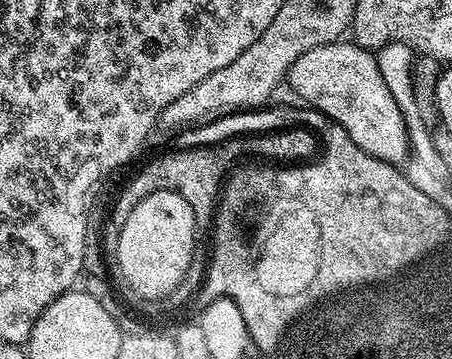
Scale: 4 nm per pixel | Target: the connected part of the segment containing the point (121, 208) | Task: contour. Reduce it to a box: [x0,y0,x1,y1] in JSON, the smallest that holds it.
[102,137,254,253]

